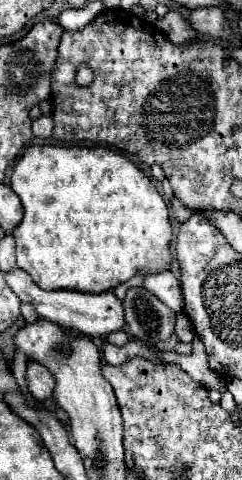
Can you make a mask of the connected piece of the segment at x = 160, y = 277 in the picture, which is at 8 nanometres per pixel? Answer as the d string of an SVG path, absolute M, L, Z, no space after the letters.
M164 271L156 275L146 275L142 287L148 289L152 295L156 295L162 303L166 303L174 313L182 311L182 291L174 273Z

